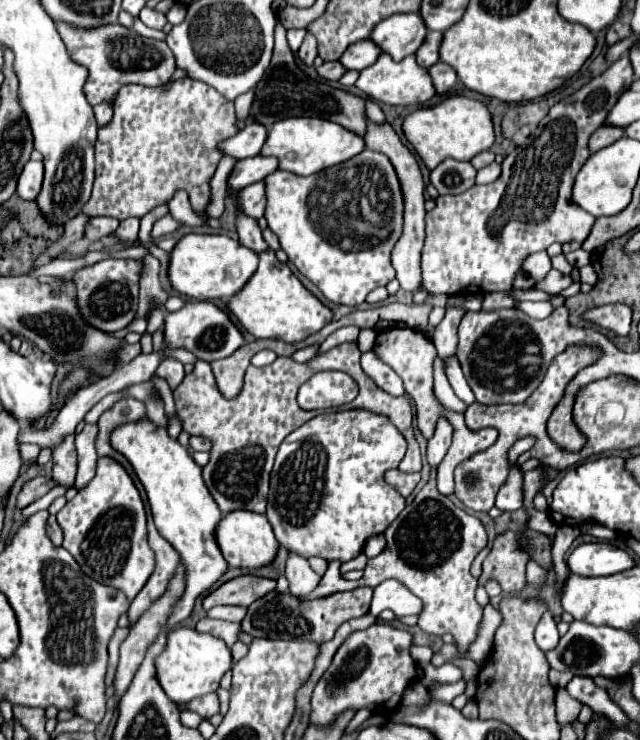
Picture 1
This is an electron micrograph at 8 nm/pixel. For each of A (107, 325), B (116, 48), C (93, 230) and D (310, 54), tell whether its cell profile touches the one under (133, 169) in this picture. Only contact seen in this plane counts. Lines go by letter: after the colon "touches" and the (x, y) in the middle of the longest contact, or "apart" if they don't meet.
A: apart
B: touches (135, 84)
C: touches (106, 216)
D: apart

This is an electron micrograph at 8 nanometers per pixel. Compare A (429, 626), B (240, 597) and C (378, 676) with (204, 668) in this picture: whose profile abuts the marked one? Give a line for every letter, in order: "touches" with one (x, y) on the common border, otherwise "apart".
A: apart
B: apart
C: apart

